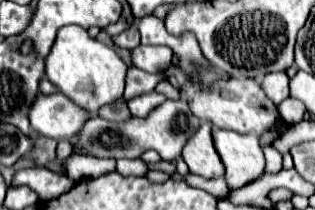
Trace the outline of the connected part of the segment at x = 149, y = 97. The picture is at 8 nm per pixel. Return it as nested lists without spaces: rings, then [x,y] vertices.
[[[152,91],[152,93],[146,93],[146,95],[140,95],[140,97],[134,97],[130,103],[128,103],[128,109],[132,113],[132,117],[146,117],[150,115],[150,111],[158,105],[162,105],[166,101],[164,95]]]

